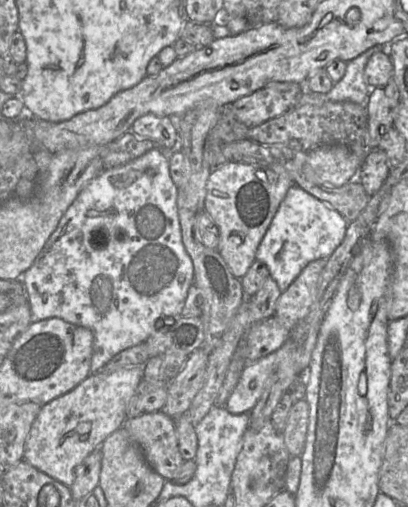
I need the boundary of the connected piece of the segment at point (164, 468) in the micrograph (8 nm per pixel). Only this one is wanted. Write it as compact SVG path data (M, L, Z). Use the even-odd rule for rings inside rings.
M156 411L126 419L122 427L142 449L147 463L156 473L165 480L173 481L177 477L184 459L179 451L175 418L162 411Z

